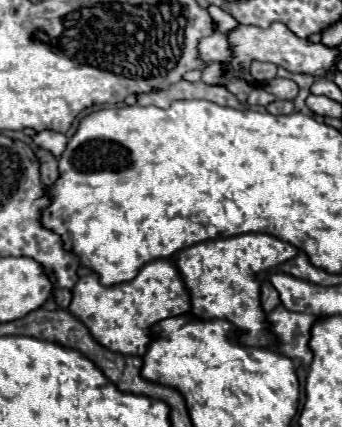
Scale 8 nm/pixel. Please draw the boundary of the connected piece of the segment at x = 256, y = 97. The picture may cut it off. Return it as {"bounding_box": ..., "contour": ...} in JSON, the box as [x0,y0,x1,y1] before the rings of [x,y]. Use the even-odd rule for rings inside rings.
{"bounding_box":[249,85,275,107],"contour":[[[255,85],[253,93],[249,93],[249,107],[253,107],[253,105],[263,105],[265,107],[265,105],[269,105],[269,103],[273,103],[275,100],[275,95],[268,93],[259,85]]]}

